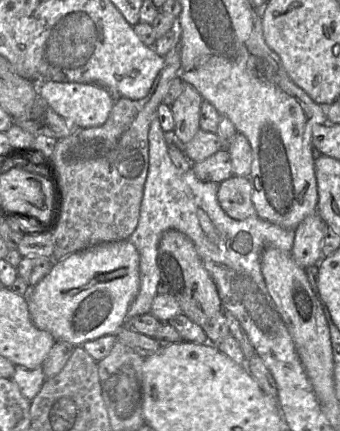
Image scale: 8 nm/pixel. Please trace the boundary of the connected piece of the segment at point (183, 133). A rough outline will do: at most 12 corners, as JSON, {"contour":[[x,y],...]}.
{"contour":[[192,85],[171,105],[176,142],[200,129],[203,100]]}

